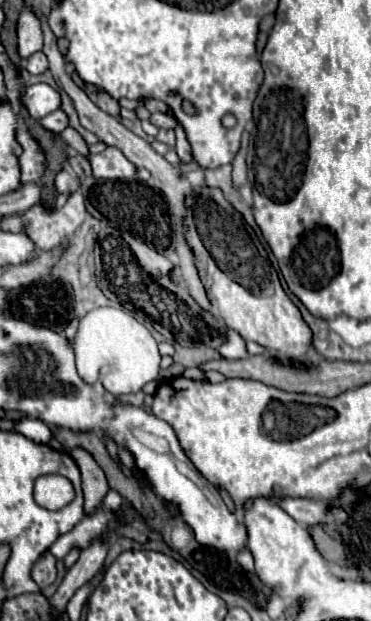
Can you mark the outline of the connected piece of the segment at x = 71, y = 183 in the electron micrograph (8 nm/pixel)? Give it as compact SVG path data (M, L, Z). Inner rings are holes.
M61 169L57 175L55 175L55 193L61 195L61 193L69 193L69 187L79 187L81 181L79 177L73 177L71 173L67 173L65 169Z

